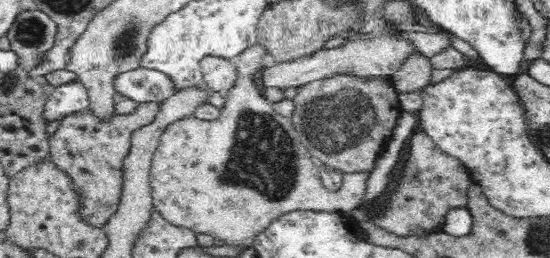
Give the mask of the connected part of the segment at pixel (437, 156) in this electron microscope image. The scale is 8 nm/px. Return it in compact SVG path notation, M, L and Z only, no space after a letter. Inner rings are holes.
M423 131L416 132L410 139L410 153L390 196L390 204L386 204L388 209L378 216L378 220L372 220L398 236L434 233L442 227L444 215L450 208L467 206L472 183L466 169L456 159L447 156Z

